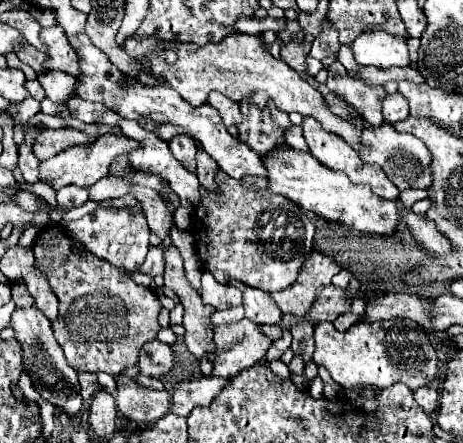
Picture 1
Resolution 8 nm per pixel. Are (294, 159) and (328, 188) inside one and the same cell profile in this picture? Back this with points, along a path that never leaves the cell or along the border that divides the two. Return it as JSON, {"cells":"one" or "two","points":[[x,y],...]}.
{"cells":"one","points":[[309,174]]}

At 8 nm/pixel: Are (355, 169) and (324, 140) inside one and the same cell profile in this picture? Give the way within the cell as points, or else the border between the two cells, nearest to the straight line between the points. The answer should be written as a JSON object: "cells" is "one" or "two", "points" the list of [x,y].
{"cells":"one","points":[[331,147]]}

